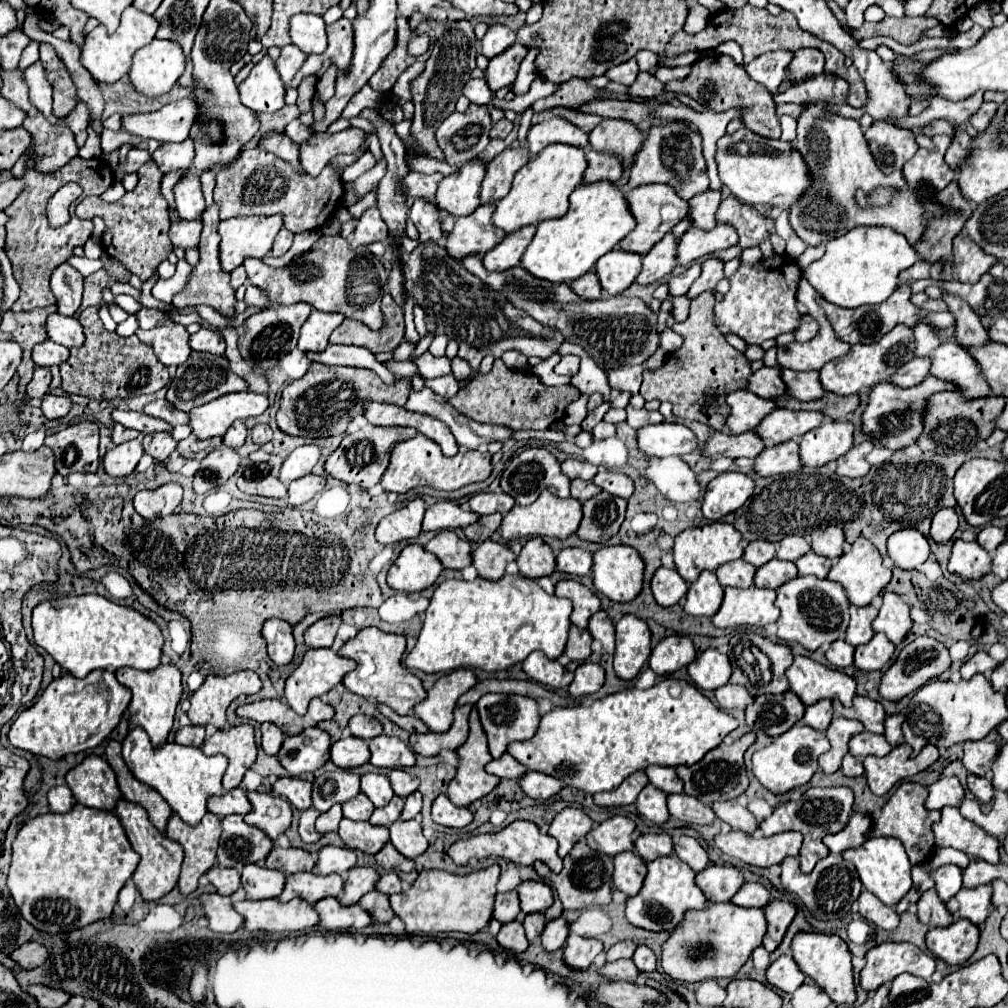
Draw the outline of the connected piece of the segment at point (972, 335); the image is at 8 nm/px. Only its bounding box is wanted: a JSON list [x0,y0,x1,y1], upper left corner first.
[943,293,989,347]

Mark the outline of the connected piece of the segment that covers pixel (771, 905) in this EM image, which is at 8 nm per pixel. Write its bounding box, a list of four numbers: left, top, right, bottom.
[763,901,797,951]

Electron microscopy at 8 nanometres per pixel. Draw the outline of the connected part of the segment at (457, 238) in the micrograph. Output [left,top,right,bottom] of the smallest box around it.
[445,203,505,259]

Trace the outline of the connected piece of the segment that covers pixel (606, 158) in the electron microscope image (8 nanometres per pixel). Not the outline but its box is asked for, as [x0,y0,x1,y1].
[583,149,625,183]

